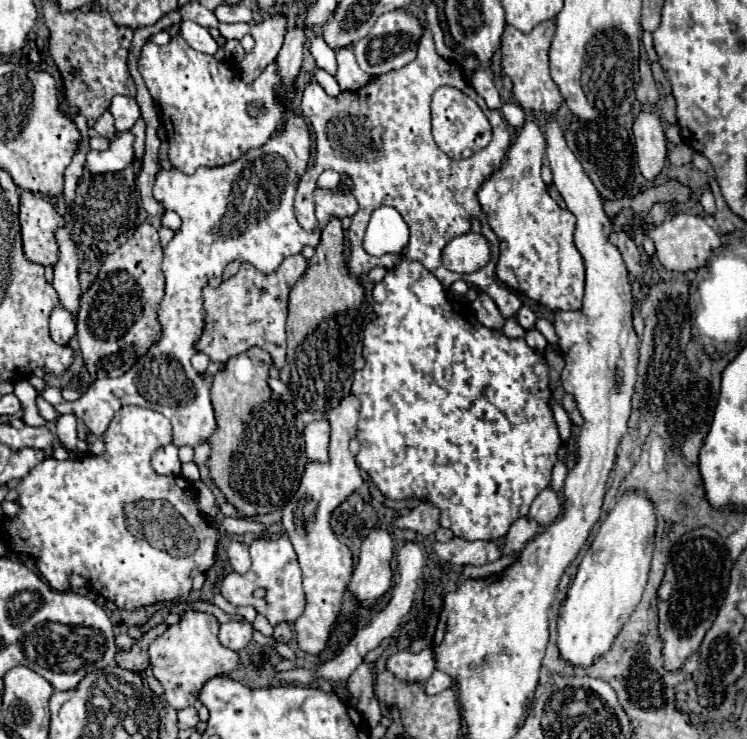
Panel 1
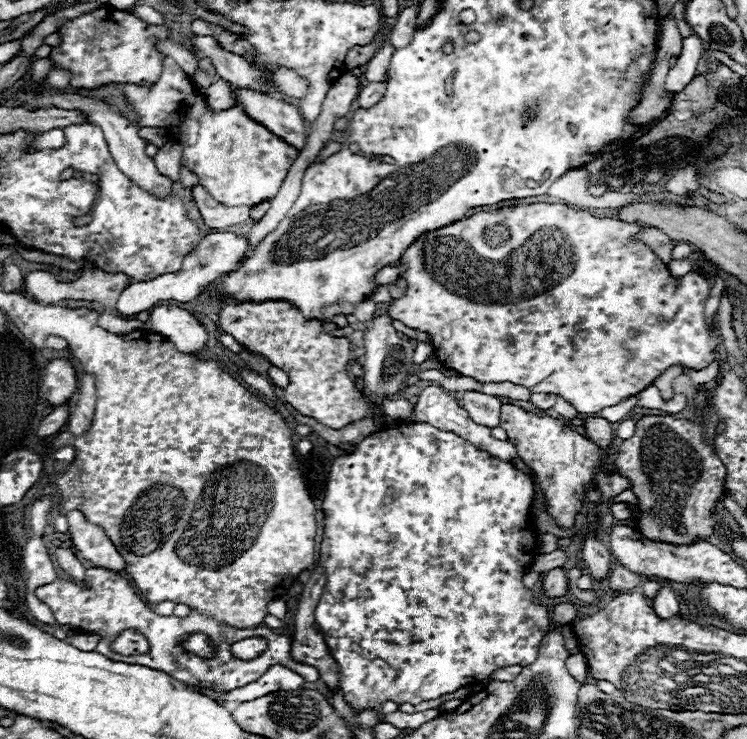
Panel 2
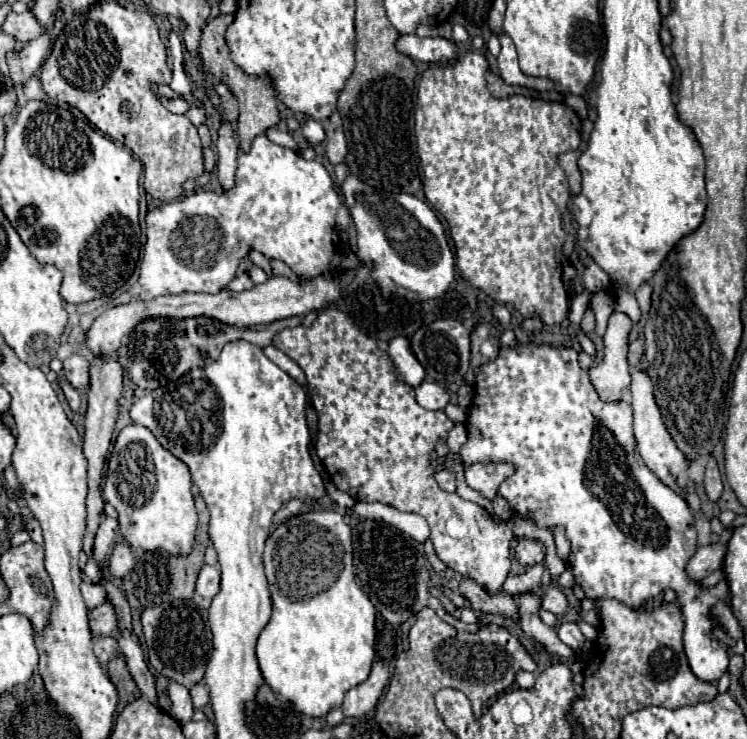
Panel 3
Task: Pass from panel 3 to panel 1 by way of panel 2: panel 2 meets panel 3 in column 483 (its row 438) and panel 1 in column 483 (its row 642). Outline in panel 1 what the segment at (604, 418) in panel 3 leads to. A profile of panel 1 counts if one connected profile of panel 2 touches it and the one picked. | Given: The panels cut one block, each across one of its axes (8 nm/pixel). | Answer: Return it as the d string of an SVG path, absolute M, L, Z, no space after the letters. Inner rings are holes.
M402 258L396 268L386 272L384 280L374 286L372 298L376 318L364 328L362 338L362 356L366 360L366 366L354 374L352 382L352 394L360 400L360 422L356 434L360 452L356 456L356 464L370 474L370 478L386 498L418 498L436 504L440 508L440 526L450 528L460 538L492 540L504 536L516 518L528 514L532 500L550 486L550 474L556 462L560 434L548 406L548 400L552 396L548 388L548 364L536 350L526 344L524 338L508 338L502 330L488 330L480 322L476 322L472 312L462 312L456 304L450 302L448 292L442 288L436 276L432 276L432 272L428 272L420 262Z

